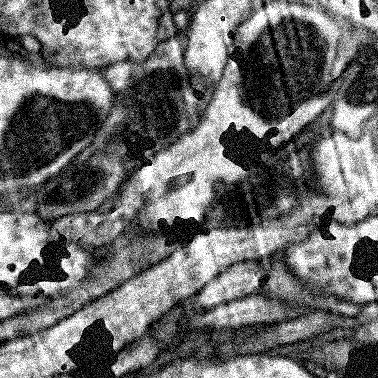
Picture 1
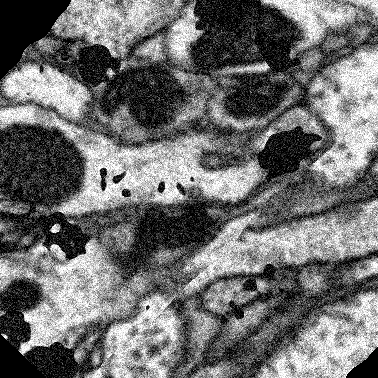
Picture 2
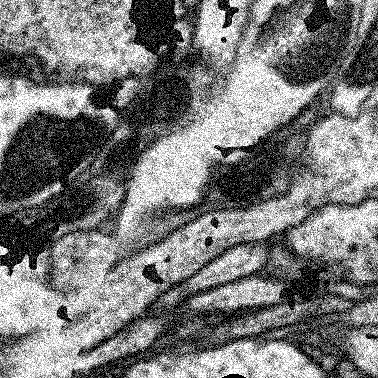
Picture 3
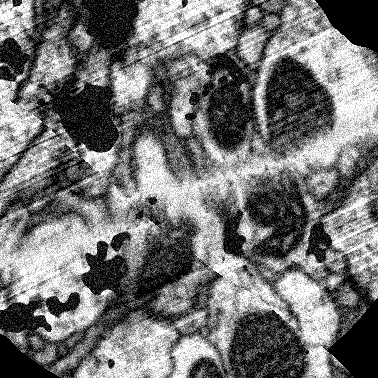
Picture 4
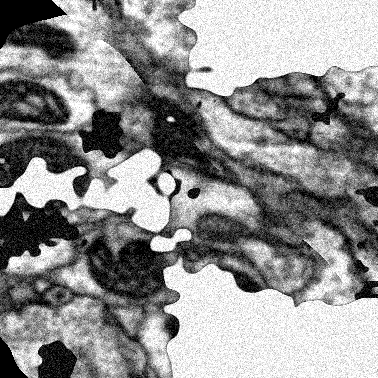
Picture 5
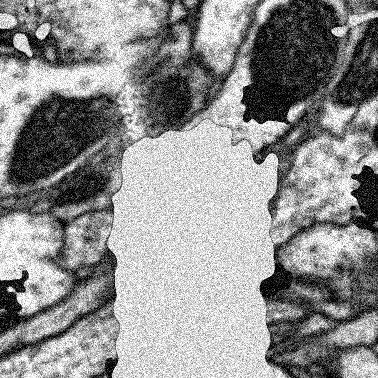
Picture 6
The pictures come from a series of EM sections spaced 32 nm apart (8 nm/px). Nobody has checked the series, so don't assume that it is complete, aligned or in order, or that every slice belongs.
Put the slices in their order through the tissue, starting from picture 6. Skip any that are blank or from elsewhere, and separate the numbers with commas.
6, 3, 1, 2, 5, 4

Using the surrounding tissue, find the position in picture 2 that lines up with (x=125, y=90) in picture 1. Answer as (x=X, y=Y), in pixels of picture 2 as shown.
(x=156, y=66)

